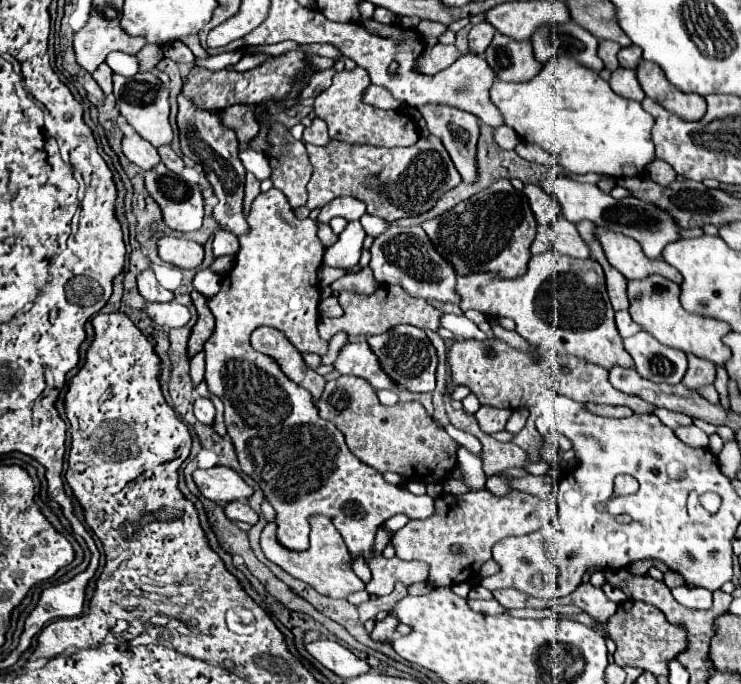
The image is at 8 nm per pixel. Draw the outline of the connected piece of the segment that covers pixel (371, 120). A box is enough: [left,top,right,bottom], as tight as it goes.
[313,67,417,147]

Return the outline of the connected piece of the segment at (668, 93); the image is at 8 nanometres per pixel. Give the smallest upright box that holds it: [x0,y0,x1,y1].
[637,59,707,121]

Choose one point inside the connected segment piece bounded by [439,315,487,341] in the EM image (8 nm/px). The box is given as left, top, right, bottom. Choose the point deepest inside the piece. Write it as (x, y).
(461, 326)

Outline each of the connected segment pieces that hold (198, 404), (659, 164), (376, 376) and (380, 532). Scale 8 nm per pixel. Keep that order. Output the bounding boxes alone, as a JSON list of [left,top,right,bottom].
[[193,397,215,425],[647,161,677,185],[335,343,399,389],[373,525,391,553]]

